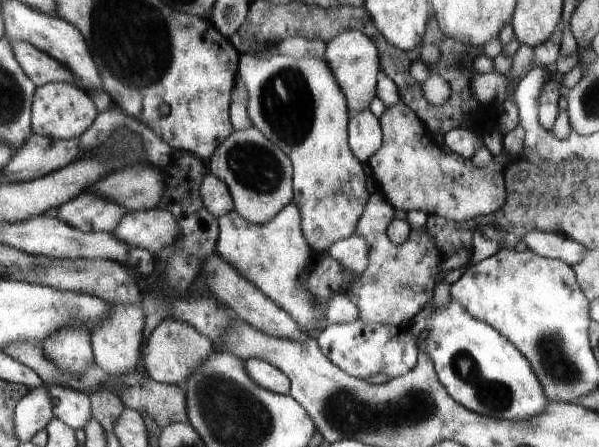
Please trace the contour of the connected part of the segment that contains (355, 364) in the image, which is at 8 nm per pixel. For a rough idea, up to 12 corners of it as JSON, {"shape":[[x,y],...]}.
{"shape":[[328,324],[319,349],[357,379],[414,371],[422,337],[400,326]]}

